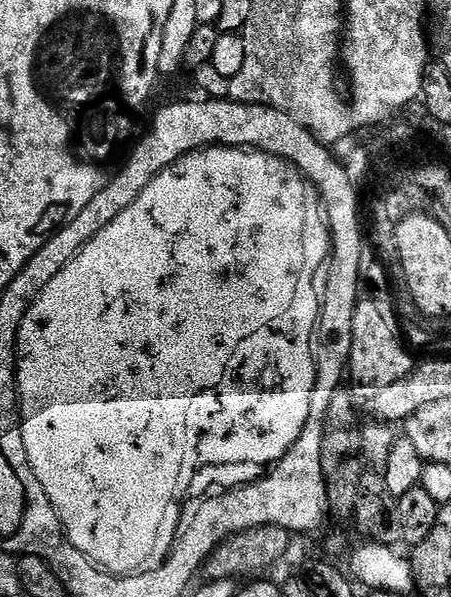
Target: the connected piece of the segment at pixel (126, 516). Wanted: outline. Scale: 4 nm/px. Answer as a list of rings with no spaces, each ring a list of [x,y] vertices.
[[[209,146],[197,148],[194,152],[188,152],[185,156],[174,161],[166,170],[162,170],[138,194],[138,198],[106,230],[102,230],[85,248],[75,256],[54,278],[50,278],[50,286],[38,294],[38,298],[30,306],[26,318],[22,318],[22,326],[18,330],[18,342],[16,343],[16,392],[20,395],[20,429],[26,446],[26,458],[34,470],[34,478],[42,482],[42,490],[46,490],[46,498],[50,498],[50,506],[58,514],[60,524],[68,535],[69,542],[77,548],[89,562],[96,567],[111,572],[113,576],[137,576],[158,570],[168,561],[172,553],[172,544],[176,540],[176,531],[180,521],[181,511],[186,503],[188,491],[196,480],[196,475],[203,468],[224,468],[227,464],[265,464],[271,466],[284,457],[298,442],[306,422],[310,418],[310,398],[314,394],[314,382],[316,381],[316,363],[312,357],[312,342],[316,331],[316,322],[320,319],[320,297],[318,291],[318,276],[316,271],[325,267],[332,250],[332,236],[328,231],[326,213],[320,202],[320,194],[308,183],[307,179],[286,160],[279,160],[265,152],[258,152],[250,148],[225,148],[223,146]]]

